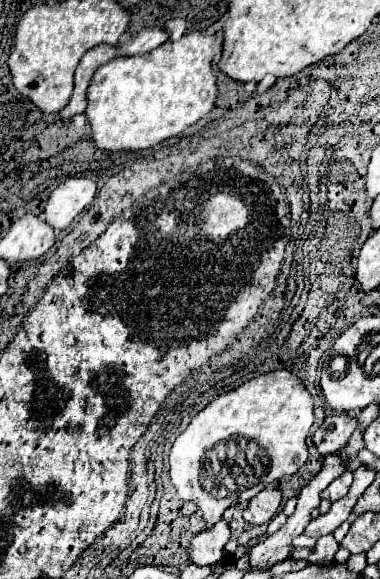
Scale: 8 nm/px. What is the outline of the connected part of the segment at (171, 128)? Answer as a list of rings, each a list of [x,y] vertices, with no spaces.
[[[201,31],[183,35],[179,41],[167,41],[161,47],[133,57],[117,57],[105,65],[101,65],[87,87],[87,109],[85,117],[91,129],[91,141],[97,149],[107,153],[117,151],[141,151],[155,147],[157,143],[179,135],[189,125],[197,123],[203,115],[213,109],[217,99],[217,83],[211,71],[211,65],[221,55],[221,39],[211,35],[203,35]]]

